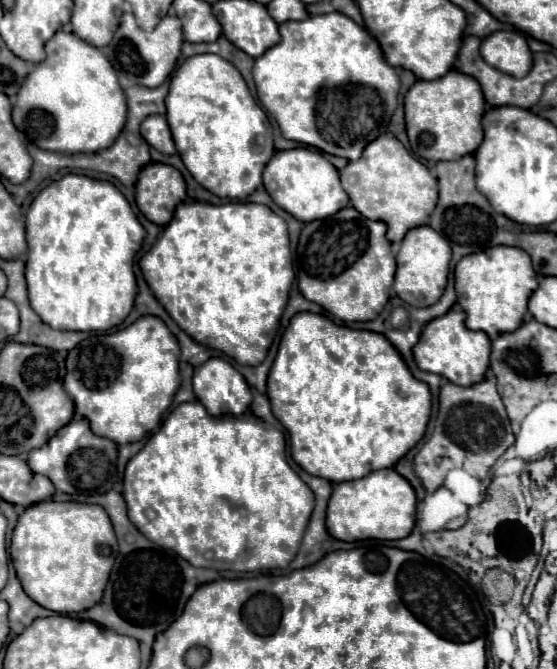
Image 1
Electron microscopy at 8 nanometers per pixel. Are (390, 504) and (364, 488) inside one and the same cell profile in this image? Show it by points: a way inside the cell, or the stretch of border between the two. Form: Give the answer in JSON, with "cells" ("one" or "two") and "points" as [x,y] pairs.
{"cells":"one","points":[[376,501]]}

